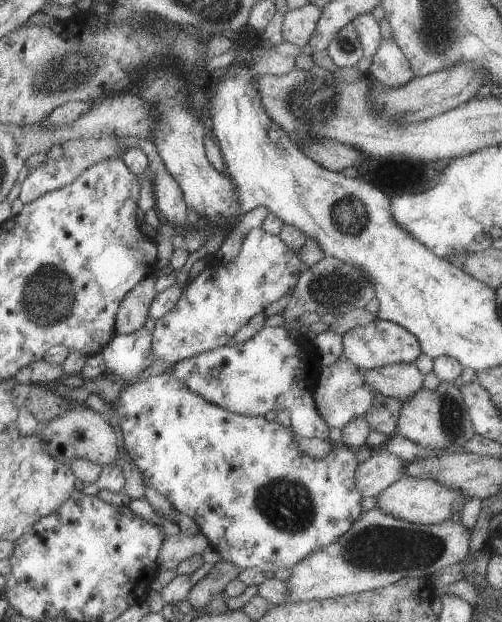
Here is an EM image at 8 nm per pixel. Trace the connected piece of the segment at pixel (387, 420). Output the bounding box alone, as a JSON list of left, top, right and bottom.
[364,394,401,437]

